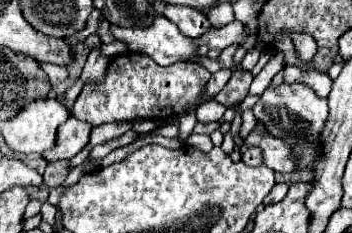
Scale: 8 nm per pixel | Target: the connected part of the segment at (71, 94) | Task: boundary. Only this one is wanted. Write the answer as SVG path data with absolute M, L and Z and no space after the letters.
M80 79L76 81L76 83L68 88L65 92L65 103L67 110L71 112L71 109L73 107L73 104L75 100L77 99L77 96L80 94L81 90L83 89L83 82L81 82Z

